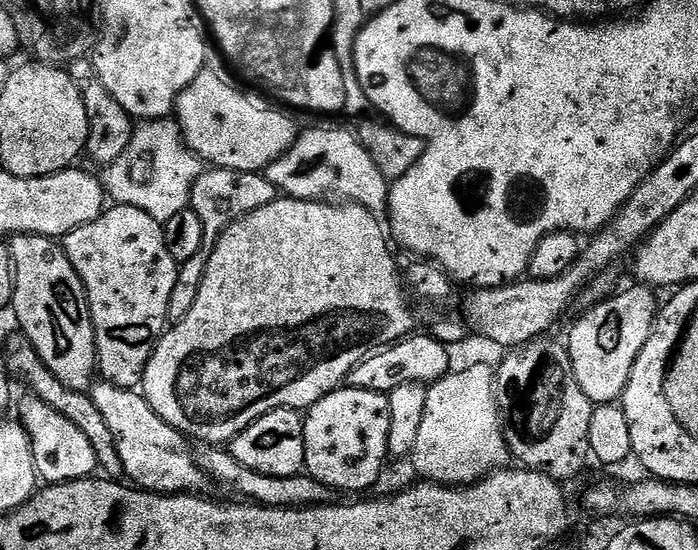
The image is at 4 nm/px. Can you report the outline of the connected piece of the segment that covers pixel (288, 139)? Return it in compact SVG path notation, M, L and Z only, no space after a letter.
M200 72L176 100L174 116L188 149L205 165L214 168L263 173L283 152L290 150L298 128L292 125L286 113L279 112L284 110L272 108L271 99L256 96L248 97L239 92L226 77L216 72Z

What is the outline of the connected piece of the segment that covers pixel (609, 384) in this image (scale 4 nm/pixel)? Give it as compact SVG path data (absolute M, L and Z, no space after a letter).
M648 286L635 287L626 289L621 296L601 299L589 307L585 316L578 317L576 325L568 332L566 347L574 378L578 378L582 394L586 394L593 405L611 404L623 397L634 362L652 333L658 311L657 293Z

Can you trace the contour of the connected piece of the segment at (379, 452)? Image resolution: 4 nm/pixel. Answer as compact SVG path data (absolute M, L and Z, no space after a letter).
M341 386L336 391L326 394L326 398L322 398L313 408L307 409L304 416L304 466L307 475L315 478L318 482L322 482L331 488L339 488L341 493L360 492L356 494L364 494L368 487L379 478L384 472L384 463L390 460L388 455L388 443L390 442L390 402L387 395L383 392L371 392L365 388L350 388Z

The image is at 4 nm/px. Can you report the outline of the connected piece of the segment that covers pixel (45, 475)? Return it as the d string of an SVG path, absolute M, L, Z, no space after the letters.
M31 394L25 396L25 400L20 404L18 419L24 425L28 437L32 439L32 453L36 463L37 477L45 485L89 479L97 471L98 465L94 446L90 446L86 434L82 434L82 430L74 426L74 422L62 418L58 410L42 402L39 397Z

